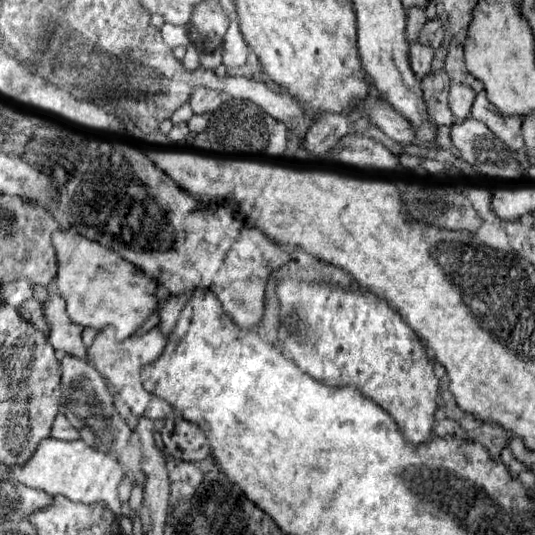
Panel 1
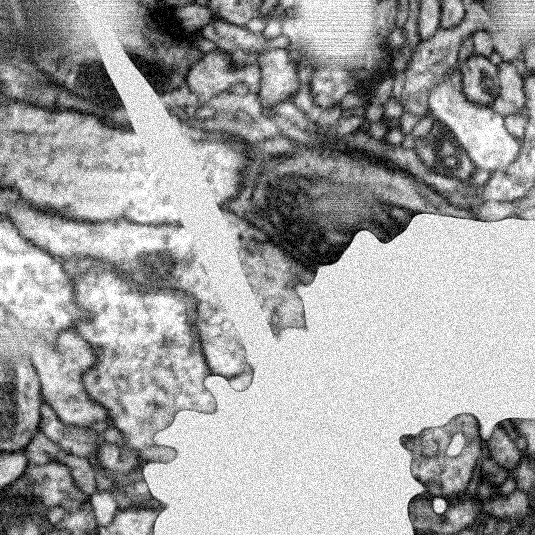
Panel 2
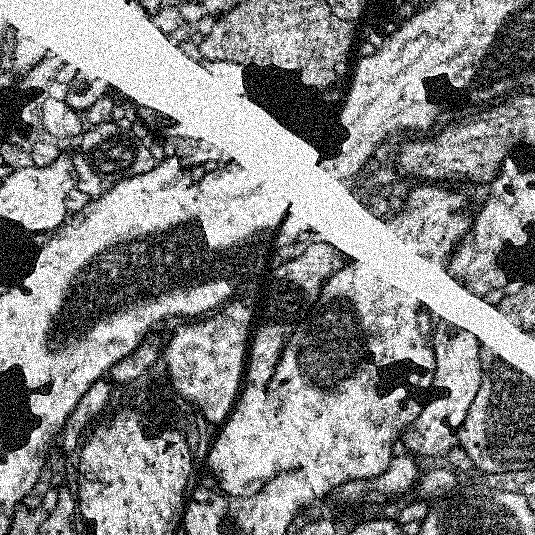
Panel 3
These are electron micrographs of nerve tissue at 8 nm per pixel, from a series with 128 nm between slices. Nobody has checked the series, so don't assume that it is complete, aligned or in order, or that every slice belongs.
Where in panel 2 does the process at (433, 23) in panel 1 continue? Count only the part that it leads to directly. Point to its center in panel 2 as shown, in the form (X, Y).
(430, 10)

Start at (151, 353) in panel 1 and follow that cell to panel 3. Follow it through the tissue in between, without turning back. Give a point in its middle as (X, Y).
(455, 381)

